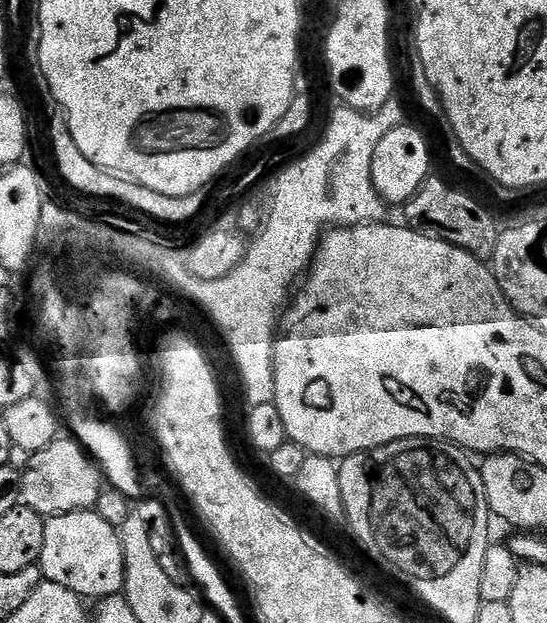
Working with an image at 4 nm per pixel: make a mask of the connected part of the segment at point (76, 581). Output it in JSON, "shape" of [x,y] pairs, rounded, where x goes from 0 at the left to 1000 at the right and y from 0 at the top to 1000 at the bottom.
{"shape":[[[172,817],[104,825],[79,839],[82,873],[75,873],[75,892],[68,904],[84,933],[126,944],[154,963],[186,963],[225,952],[229,905],[221,886],[218,852],[192,841]]]}

